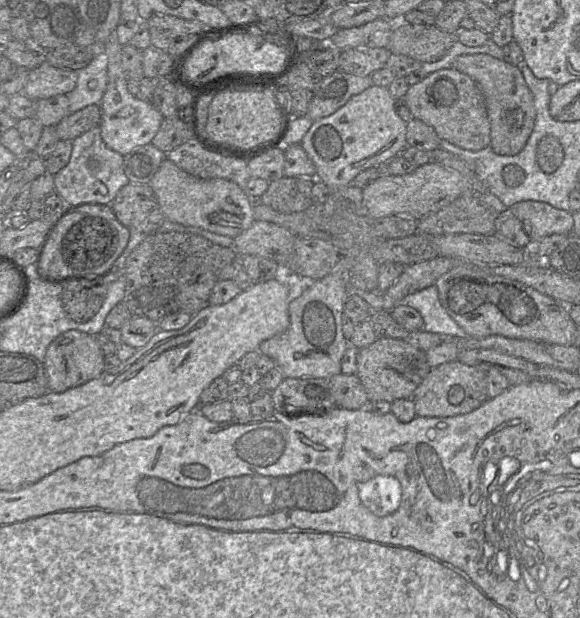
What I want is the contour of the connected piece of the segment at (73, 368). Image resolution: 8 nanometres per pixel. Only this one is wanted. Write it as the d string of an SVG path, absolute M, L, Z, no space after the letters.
M76 330L60 334L48 346L43 361L48 391L61 393L98 377L104 372L104 357L94 336Z

